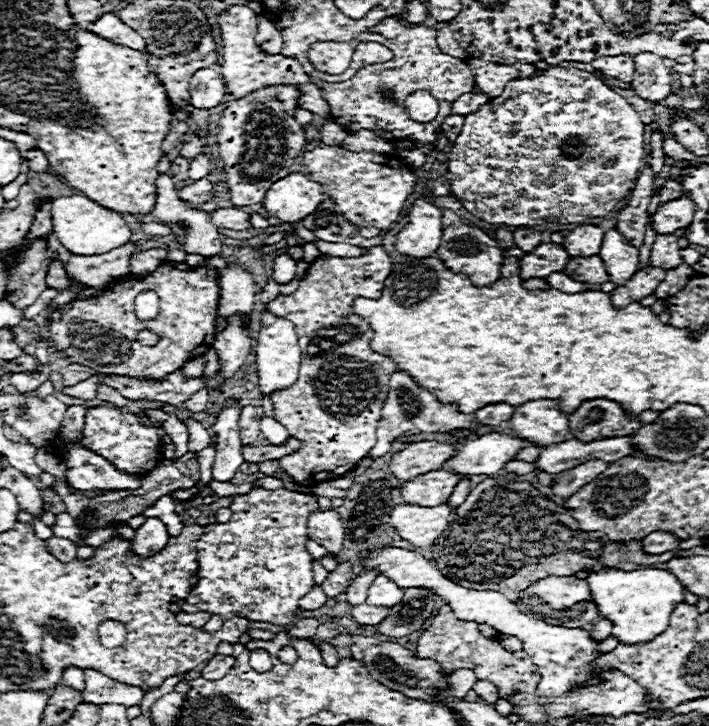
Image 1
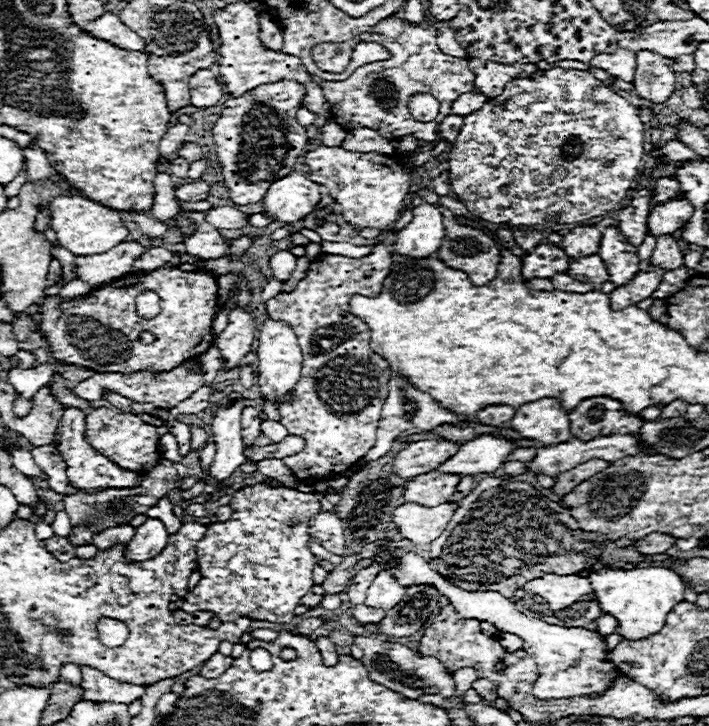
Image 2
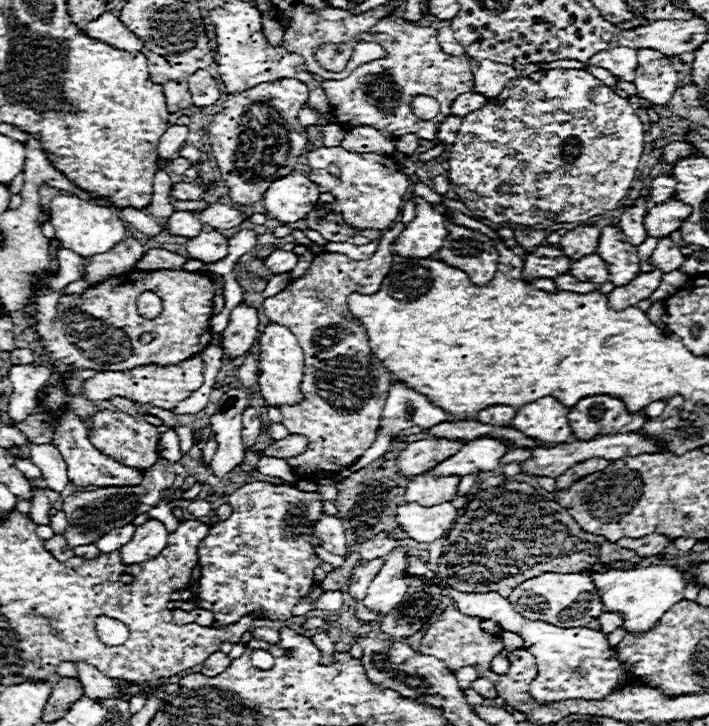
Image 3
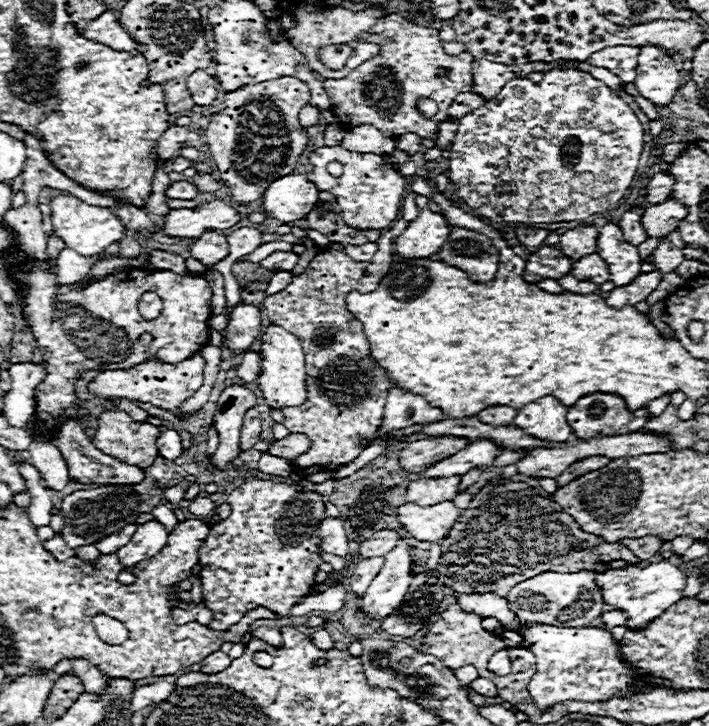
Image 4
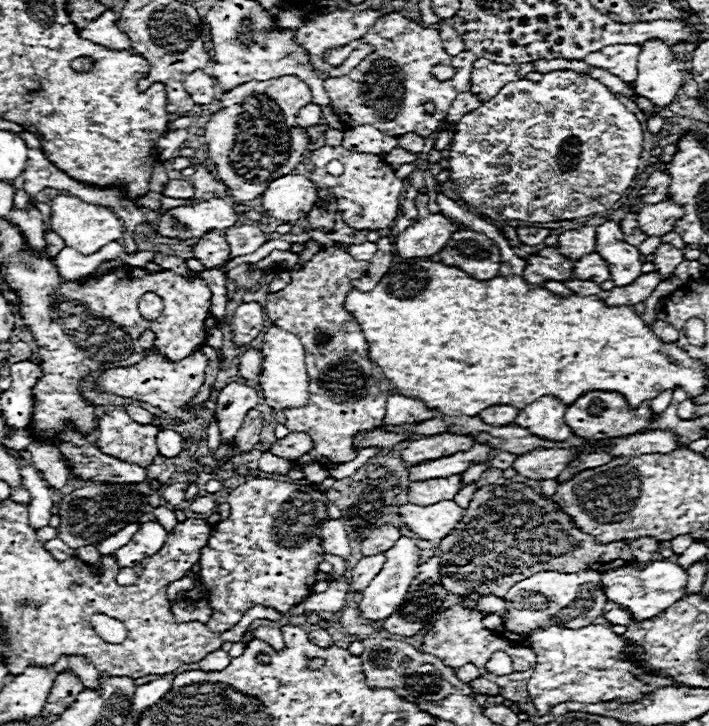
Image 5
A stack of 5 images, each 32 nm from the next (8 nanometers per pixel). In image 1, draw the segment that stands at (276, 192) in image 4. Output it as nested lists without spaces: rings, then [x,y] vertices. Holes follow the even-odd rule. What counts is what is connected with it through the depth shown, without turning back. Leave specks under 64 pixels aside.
[[[292,172],[286,178],[272,184],[262,204],[270,216],[292,224],[316,212],[324,198],[326,196],[318,182],[312,182],[304,174]]]

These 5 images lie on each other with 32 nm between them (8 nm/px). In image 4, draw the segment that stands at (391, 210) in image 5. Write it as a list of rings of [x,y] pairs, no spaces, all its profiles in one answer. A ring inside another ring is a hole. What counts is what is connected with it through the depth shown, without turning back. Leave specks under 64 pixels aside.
[[[322,146],[308,154],[308,164],[312,166],[312,172],[308,172],[308,178],[314,184],[320,184],[320,190],[328,190],[336,196],[340,214],[344,222],[358,230],[386,230],[390,224],[398,218],[402,208],[402,196],[406,192],[406,176],[402,176],[396,166],[378,154],[360,154],[344,150],[342,146]],[[330,162],[342,164],[342,176],[330,176],[326,166]]]

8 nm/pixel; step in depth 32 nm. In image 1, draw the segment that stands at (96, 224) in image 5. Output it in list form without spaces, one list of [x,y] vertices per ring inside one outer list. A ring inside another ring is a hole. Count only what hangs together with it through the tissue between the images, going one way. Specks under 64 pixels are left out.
[[[82,194],[56,198],[52,202],[52,222],[54,222],[54,234],[60,240],[60,244],[78,256],[104,254],[128,244],[132,238],[132,230],[118,212],[102,208],[100,204]]]

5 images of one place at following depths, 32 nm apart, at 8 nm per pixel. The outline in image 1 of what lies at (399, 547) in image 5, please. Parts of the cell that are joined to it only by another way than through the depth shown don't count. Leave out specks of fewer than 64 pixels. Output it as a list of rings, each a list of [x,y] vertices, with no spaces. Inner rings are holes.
[[[376,576],[376,580],[370,586],[366,602],[374,604],[374,606],[388,606],[388,608],[392,608],[394,604],[400,602],[400,596],[404,596],[402,588],[396,588],[396,584],[392,584],[384,576]]]

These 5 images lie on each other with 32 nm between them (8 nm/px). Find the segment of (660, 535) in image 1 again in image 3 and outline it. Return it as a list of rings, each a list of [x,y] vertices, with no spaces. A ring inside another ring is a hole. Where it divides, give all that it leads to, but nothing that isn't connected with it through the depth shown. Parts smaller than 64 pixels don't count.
[[[650,534],[650,536],[638,538],[638,540],[622,538],[622,540],[618,540],[616,544],[620,544],[620,546],[626,546],[626,548],[632,548],[632,550],[640,552],[640,556],[642,556],[642,558],[650,558],[650,556],[662,554],[662,552],[664,552],[664,548],[672,544],[672,540],[670,540],[670,538],[666,538],[666,536],[660,536],[660,534]]]

